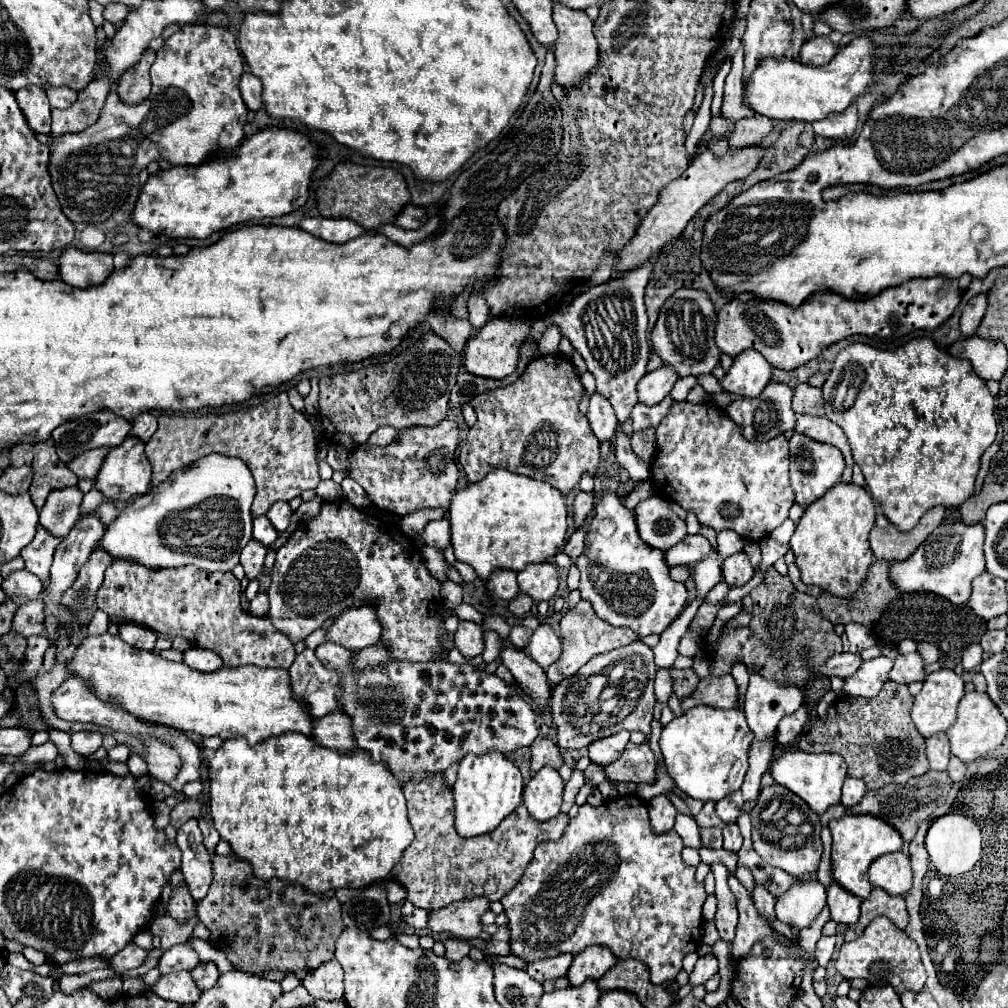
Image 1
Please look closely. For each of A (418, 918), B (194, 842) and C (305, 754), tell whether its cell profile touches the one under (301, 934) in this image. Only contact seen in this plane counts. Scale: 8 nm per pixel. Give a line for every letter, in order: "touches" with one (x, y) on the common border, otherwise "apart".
A: apart
B: touches (212, 878)
C: touches (274, 878)

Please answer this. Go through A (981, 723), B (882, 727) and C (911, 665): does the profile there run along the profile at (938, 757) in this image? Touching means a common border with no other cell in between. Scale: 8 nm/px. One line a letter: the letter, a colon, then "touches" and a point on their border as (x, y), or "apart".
A: touches (949, 743)
B: touches (926, 754)
C: apart

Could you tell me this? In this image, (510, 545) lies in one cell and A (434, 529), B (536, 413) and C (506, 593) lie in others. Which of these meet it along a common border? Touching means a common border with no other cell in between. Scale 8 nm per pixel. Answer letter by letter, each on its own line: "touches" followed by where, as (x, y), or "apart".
A: touches (449, 529)
B: touches (520, 475)
C: touches (502, 569)

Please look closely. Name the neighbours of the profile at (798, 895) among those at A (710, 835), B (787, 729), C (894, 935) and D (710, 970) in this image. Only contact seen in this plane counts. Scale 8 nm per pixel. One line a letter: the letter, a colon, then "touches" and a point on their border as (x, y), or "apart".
A: apart
B: apart
C: apart
D: apart

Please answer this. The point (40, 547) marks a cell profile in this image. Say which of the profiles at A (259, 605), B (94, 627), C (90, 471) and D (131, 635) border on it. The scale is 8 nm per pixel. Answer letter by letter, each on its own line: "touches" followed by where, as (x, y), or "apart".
A: apart
B: apart
C: apart
D: apart

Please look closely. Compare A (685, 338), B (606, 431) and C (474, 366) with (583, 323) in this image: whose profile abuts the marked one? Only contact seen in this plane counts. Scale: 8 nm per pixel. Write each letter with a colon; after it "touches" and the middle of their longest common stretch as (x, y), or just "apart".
A: touches (649, 342)
B: touches (610, 405)
C: touches (526, 332)

